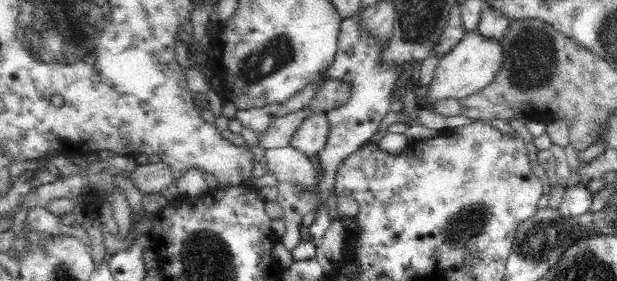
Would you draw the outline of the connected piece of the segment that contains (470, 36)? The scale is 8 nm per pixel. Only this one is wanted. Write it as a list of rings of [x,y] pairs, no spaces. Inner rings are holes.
[[[474,29],[466,32],[463,39],[451,48],[439,61],[434,71],[427,101],[435,103],[440,99],[463,99],[488,86],[500,71],[503,61],[502,38],[487,38]]]

